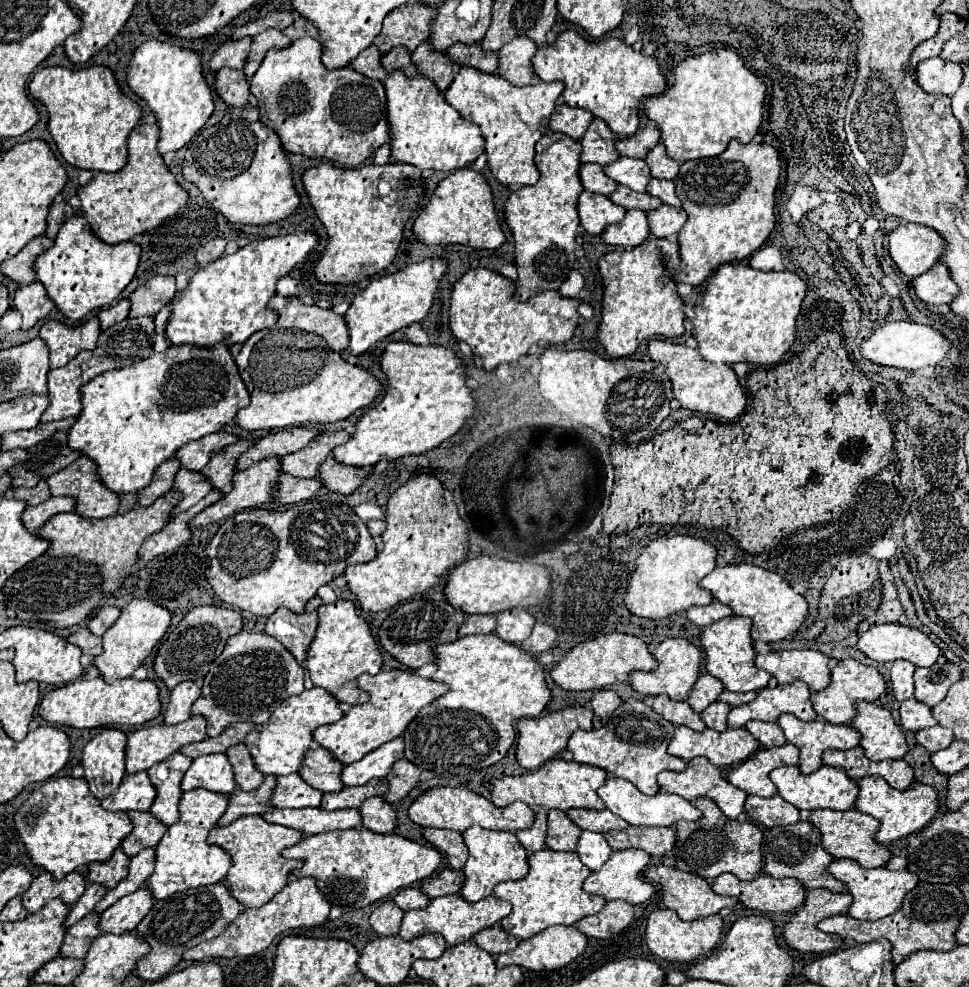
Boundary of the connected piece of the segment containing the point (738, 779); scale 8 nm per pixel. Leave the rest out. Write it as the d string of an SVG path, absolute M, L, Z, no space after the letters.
M784 744L778 748L762 748L754 756L746 758L742 764L728 772L728 782L746 794L774 796L776 786L770 780L770 772L780 766L798 766L798 748L794 744Z

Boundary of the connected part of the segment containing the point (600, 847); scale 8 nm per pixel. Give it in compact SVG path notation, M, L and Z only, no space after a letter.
M582 832L578 846L576 846L578 858L590 870L600 868L606 862L606 858L610 856L610 852L612 852L612 848L606 844L604 836L598 832Z

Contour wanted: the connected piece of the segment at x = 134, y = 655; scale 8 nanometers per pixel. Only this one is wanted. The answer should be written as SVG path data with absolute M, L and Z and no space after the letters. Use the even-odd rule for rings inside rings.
M132 600L122 610L120 618L104 632L102 646L104 652L94 658L94 666L100 670L100 676L104 682L116 682L122 678L132 676L132 672L146 660L146 656L152 652L152 648L158 644L158 640L164 636L164 632L170 626L170 612L150 600Z

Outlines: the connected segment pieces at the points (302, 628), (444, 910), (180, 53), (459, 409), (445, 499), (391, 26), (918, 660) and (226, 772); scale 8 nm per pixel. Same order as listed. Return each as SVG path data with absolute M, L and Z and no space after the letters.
M312 598L302 614L294 614L286 608L280 608L266 622L264 632L276 638L282 646L286 646L288 652L292 652L292 656L300 664L306 660L306 650L314 640L316 626L318 626L316 608L320 604L322 604L320 598Z
M454 894L454 896L442 896L442 898L434 898L430 900L430 904L422 910L410 910L404 914L402 918L402 926L400 926L400 932L398 936L404 938L404 940L412 940L416 936L422 936L422 934L428 934L428 932L434 932L434 934L442 934L444 940L450 944L450 946L456 946L460 942L466 942L470 940L476 932L484 930L484 928L490 928L494 924L498 924L504 916L508 916L512 910L512 906L496 896L488 896L484 900L478 900L474 904L466 902L460 894Z
M158 40L144 42L134 52L128 64L126 80L130 90L138 98L142 98L156 116L160 128L158 140L160 156L164 156L166 152L180 150L206 124L214 110L212 92L200 70L200 56L192 50L184 50Z
M388 342L382 356L380 356L380 370L386 376L386 388L372 408L366 410L366 414L356 422L356 430L352 432L350 440L338 448L334 448L334 460L346 466L362 468L362 466L374 466L380 460L396 460L408 454L422 454L450 436L454 436L462 424L472 416L474 412L474 398L472 390L466 388L466 374L462 360L444 346L416 346L410 342Z
M418 474L412 476L408 482L404 482L388 500L386 514L384 514L386 528L382 532L382 550L378 550L376 558L368 564L354 564L344 570L344 576L348 580L348 588L358 598L360 610L364 612L382 612L390 610L400 602L410 600L412 596L432 588L438 584L440 576L450 572L454 566L466 560L468 552L468 532L466 524L458 514L458 508L454 504L452 492L446 490L438 478L430 474Z
M406 2L404 6L394 8L384 18L382 32L374 38L374 46L380 54L390 52L396 46L404 46L406 52L414 52L414 48L428 38L430 20L434 16L434 8L416 2Z
M880 624L866 630L858 640L858 650L874 662L908 660L914 666L930 668L938 656L938 646L920 630L900 624Z
M208 754L202 758L196 758L192 766L186 770L180 790L194 790L194 788L206 788L210 792L218 794L230 794L234 792L234 772L224 754Z

